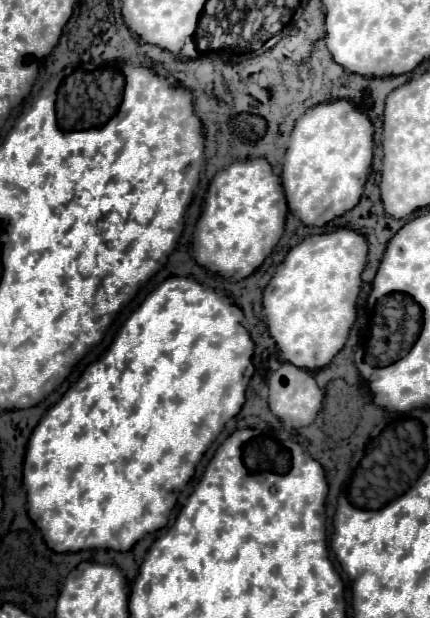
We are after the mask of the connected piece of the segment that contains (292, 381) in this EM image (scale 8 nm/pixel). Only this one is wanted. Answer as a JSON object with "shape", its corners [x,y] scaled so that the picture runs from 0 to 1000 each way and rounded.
{"shape":[[[658,586],[644,595],[644,602],[635,602],[626,615],[626,660],[640,673],[658,680],[658,686],[677,693],[700,693],[723,686],[737,667],[747,663],[747,654],[751,654],[751,631],[733,618],[733,602],[681,592],[672,586]]]}

